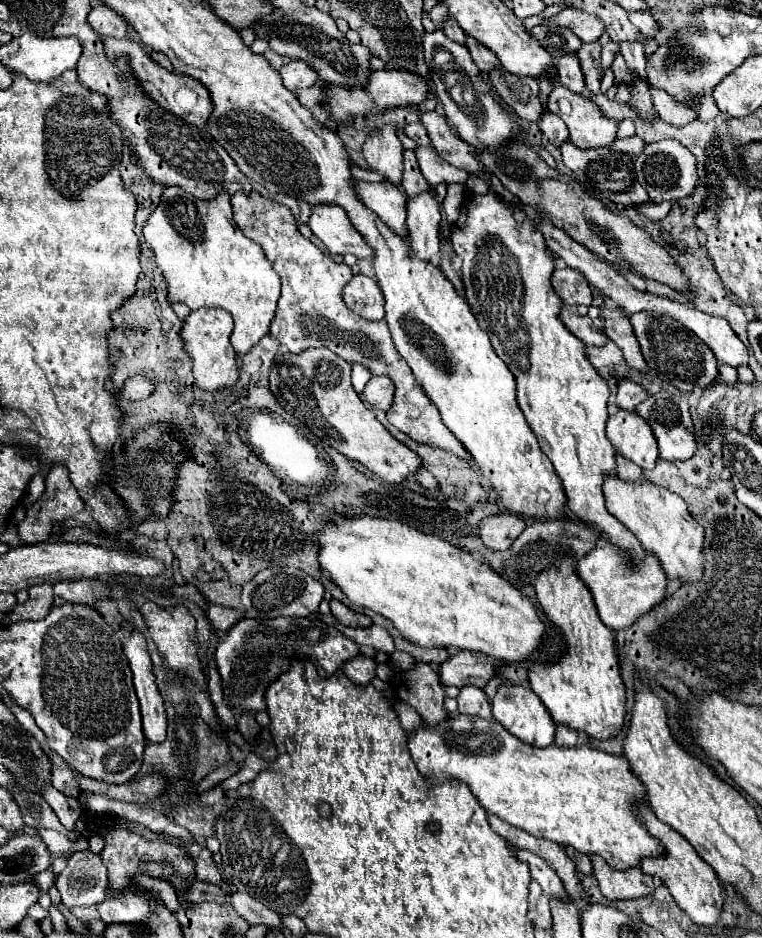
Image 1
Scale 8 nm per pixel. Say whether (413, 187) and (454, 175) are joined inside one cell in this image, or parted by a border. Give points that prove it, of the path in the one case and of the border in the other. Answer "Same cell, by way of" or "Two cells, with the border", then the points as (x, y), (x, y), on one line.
Two cells, with the border (415, 150), (415, 155), (417, 156), (417, 161), (421, 173), (424, 175), (424, 178), (429, 182), (429, 186), (431, 189)

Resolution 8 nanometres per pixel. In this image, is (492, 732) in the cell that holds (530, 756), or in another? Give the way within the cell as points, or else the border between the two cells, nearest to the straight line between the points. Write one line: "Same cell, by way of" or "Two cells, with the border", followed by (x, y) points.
Same cell, by way of (508, 740)

